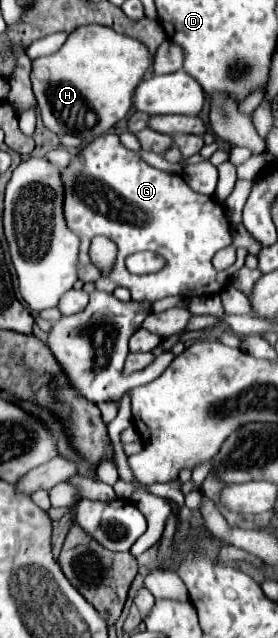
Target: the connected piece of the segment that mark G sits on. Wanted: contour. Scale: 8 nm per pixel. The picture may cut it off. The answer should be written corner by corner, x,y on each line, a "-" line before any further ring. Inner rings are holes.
105,134
99,136
97,140
89,142
79,154
73,156
71,164
61,170
61,182
65,184
65,220
69,228
79,236
81,248
79,248
79,280
83,282
93,282
97,290
103,292
113,292
115,288
123,286
131,292
133,300
161,300
167,296
209,296
209,294
219,294
227,284
233,272
237,272
247,256
245,248
237,248
237,260
233,266
227,270
215,270
213,268
213,256
221,248
231,246
231,226
229,220
221,208
219,202
215,202
211,196
197,194
193,192
187,182
181,176
171,176
167,172
161,172
147,162
141,160
137,152
127,150
117,134
-
93,236
107,236
119,246
117,254
117,264
111,272
111,276
101,276
99,270
89,260
89,244
-
139,250
153,250
157,254
163,254
167,258
167,268
165,272
157,274
147,274
147,276
135,276
125,268
125,258
133,252

